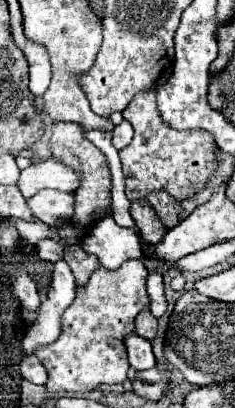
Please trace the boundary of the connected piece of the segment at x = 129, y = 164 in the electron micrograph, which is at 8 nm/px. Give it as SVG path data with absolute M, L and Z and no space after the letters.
M162 74L152 88L138 92L122 112L124 120L128 120L134 128L132 144L120 150L122 172L126 180L126 198L130 200L140 200L146 194L158 190L166 190L178 202L194 198L200 190L206 188L210 176L218 168L216 142L210 132L174 130L160 118L160 110L156 106L156 88L160 88L166 82L164 76L166 74Z

